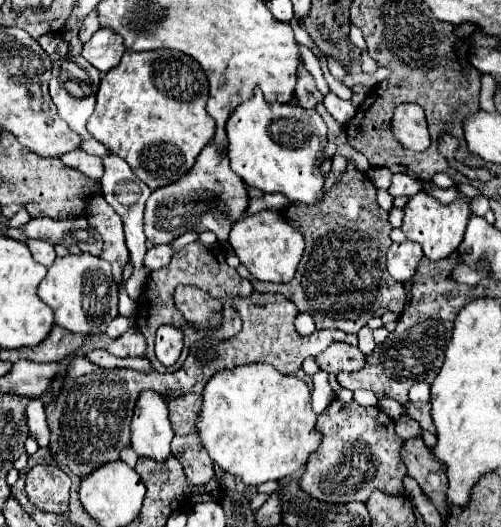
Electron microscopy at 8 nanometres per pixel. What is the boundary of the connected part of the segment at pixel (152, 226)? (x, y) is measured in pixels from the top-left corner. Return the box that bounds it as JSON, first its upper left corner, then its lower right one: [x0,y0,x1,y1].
[145,144,249,244]

